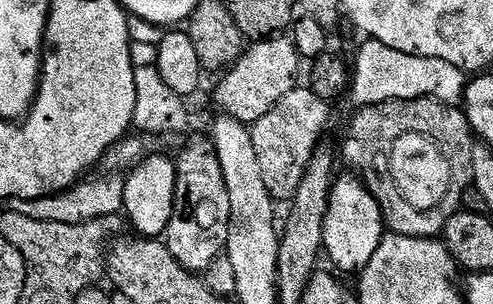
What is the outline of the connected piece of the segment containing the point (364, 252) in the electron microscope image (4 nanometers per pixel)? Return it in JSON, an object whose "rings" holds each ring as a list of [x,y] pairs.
{"rings":[[[347,173],[351,175],[340,174],[335,182],[331,184],[331,196],[329,197],[329,209],[325,213],[325,233],[323,234],[323,251],[331,258],[331,263],[336,267],[334,270],[339,271],[355,271],[354,273],[361,273],[365,269],[365,265],[369,265],[369,261],[373,261],[373,253],[377,253],[377,245],[381,245],[385,234],[385,224],[383,222],[383,214],[381,213],[377,201],[372,197],[371,190],[363,184],[362,178],[355,173]]]}

